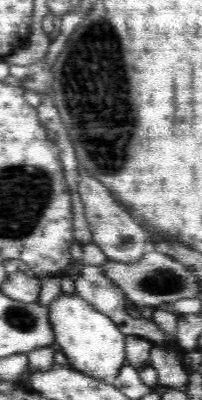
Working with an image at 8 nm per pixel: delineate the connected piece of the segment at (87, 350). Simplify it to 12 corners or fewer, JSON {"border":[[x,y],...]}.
{"border":[[79,294],[49,304],[68,366],[103,382],[125,363],[125,336]]}

